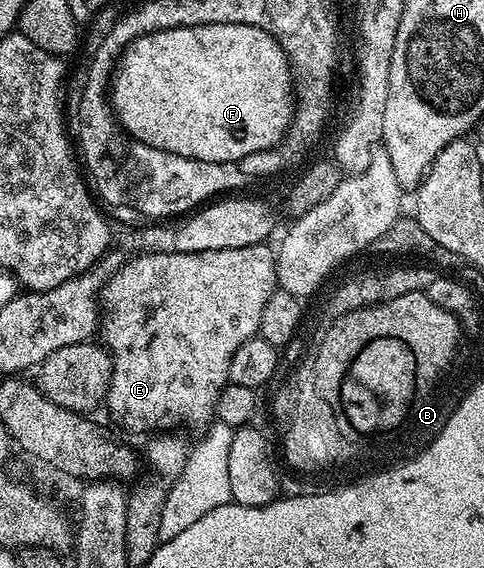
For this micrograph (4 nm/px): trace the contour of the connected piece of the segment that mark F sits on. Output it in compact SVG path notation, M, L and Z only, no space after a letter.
M244 24L170 28L132 40L112 72L108 99L129 138L180 157L213 163L237 163L249 154L275 148L294 113L290 64L281 45L264 29Z

